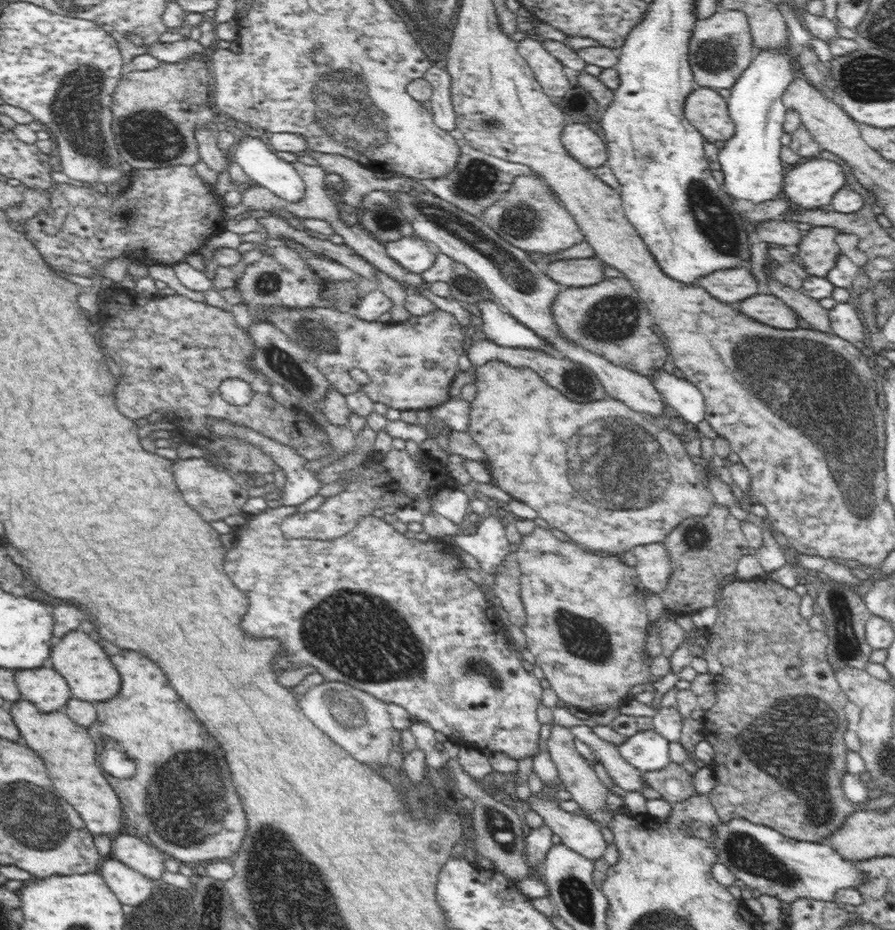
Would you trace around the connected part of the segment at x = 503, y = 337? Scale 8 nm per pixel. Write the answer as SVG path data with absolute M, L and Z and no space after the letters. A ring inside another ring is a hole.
M495 300L479 302L477 307L481 310L483 325L480 329L484 339L504 347L527 348L527 350L542 350L551 355L557 354L543 338L518 322Z

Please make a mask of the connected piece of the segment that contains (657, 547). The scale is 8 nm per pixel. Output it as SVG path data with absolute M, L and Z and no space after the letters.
M662 542L650 543L638 545L630 551L636 556L637 578L643 584L644 590L661 596L672 570L666 545Z

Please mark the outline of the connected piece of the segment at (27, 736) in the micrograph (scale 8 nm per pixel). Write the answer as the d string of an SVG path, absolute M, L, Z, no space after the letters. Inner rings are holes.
M22 698L10 704L8 711L20 732L22 742L43 759L48 777L58 790L56 794L74 807L86 822L88 831L93 836L118 834L123 828L124 809L117 793L112 790L112 785L108 784L96 764L96 746L87 728L75 724L63 710L46 714Z

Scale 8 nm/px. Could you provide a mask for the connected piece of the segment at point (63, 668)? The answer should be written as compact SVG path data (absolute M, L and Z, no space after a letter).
M79 629L68 631L61 636L60 642L51 648L53 669L59 672L68 683L72 697L90 703L102 703L120 692L121 678L109 656L100 643L88 637Z

